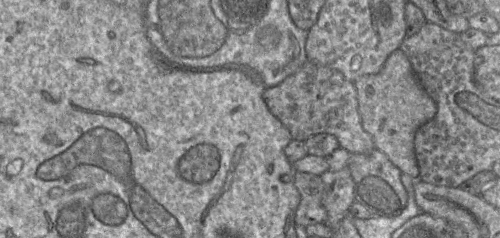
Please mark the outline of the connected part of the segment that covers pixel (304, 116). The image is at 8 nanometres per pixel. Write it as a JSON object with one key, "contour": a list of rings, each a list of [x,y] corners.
{"contour":[[[308,60],[280,84],[266,88],[263,98],[270,112],[290,131],[293,139],[305,141],[313,135],[328,133],[334,135],[339,146],[350,154],[367,154],[375,149],[372,136],[362,127],[356,88],[335,69]]]}

